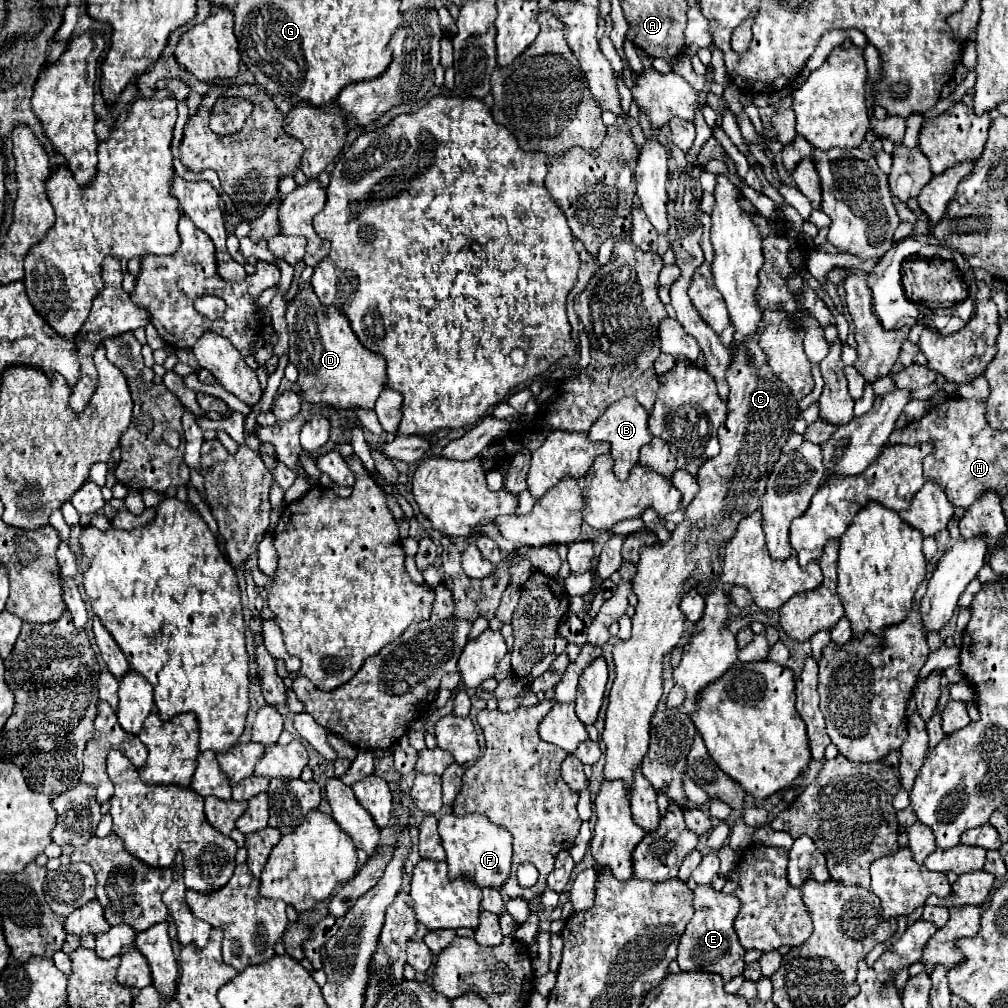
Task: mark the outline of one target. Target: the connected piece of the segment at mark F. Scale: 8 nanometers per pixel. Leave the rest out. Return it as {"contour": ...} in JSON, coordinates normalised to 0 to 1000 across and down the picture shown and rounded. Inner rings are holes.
{"contour":[[[442,808],[435,815],[435,827],[442,843],[442,857],[448,873],[452,873],[454,869],[462,869],[474,881],[494,881],[494,883],[496,877],[504,873],[508,857],[508,827],[504,823],[488,817],[484,812],[474,808],[464,810]]]}

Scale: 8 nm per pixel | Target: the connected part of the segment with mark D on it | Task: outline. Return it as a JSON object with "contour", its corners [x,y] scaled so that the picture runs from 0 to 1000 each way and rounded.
{"contour":[[[298,288],[284,308],[288,329],[288,359],[296,365],[296,381],[306,399],[327,401],[333,407],[371,407],[373,395],[383,383],[383,357],[361,343],[351,333],[345,317],[335,306],[319,308],[310,288]]]}

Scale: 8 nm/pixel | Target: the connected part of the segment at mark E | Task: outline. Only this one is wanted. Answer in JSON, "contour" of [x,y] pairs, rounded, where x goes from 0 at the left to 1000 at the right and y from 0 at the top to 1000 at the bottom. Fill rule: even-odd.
{"contour":[[[690,879],[688,883],[688,909],[679,923],[673,938],[673,958],[677,964],[706,964],[714,966],[718,974],[736,966],[738,962],[738,940],[732,935],[732,929],[726,921],[726,915],[732,907],[734,893],[728,887],[716,887],[704,879]]]}

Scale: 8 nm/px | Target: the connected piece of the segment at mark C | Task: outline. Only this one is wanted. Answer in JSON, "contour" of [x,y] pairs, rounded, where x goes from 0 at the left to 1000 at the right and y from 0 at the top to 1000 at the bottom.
{"contour":[[[756,319],[754,327],[730,345],[730,353],[726,351],[726,361],[722,365],[722,415],[712,425],[716,446],[694,464],[694,488],[681,504],[679,518],[671,522],[663,538],[641,542],[635,548],[633,567],[627,575],[629,589],[633,591],[631,611],[627,613],[627,631],[623,635],[613,635],[607,643],[611,675],[605,685],[597,728],[601,740],[599,774],[617,774],[623,788],[627,786],[629,766],[637,760],[637,754],[643,748],[645,714],[657,692],[659,651],[675,639],[679,627],[681,615],[673,603],[677,589],[714,569],[712,542],[722,538],[728,532],[732,518],[752,504],[766,462],[784,433],[784,417],[794,411],[792,399],[786,397],[782,385],[778,385],[768,373],[752,343],[752,335],[762,321],[766,319]]]}

